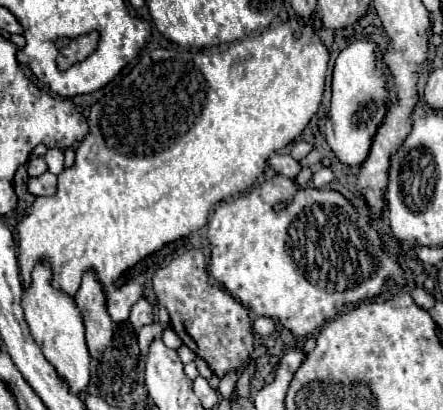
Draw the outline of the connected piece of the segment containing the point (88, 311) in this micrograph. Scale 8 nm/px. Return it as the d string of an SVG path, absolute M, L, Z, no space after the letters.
M89 271L83 275L81 289L75 295L75 303L81 309L83 325L85 325L85 341L89 355L99 359L105 351L107 343L113 335L113 325L105 309L105 293L97 281L97 277Z

